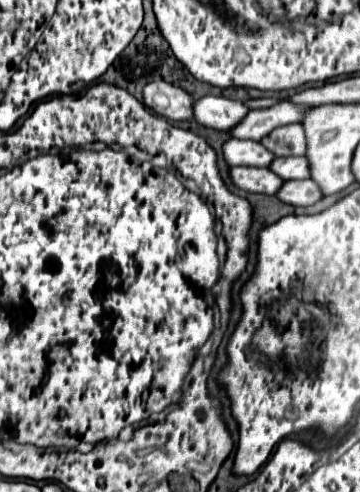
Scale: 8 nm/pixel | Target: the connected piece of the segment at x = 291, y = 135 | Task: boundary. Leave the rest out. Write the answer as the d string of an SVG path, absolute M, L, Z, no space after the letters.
M284 125L274 129L268 137L262 139L262 143L278 157L290 157L290 155L304 155L306 153L306 135L302 125Z

